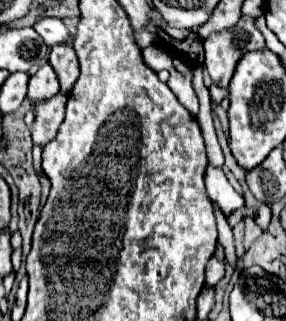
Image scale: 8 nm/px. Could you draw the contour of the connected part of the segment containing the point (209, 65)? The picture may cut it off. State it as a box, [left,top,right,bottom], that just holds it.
[204,17,264,87]

